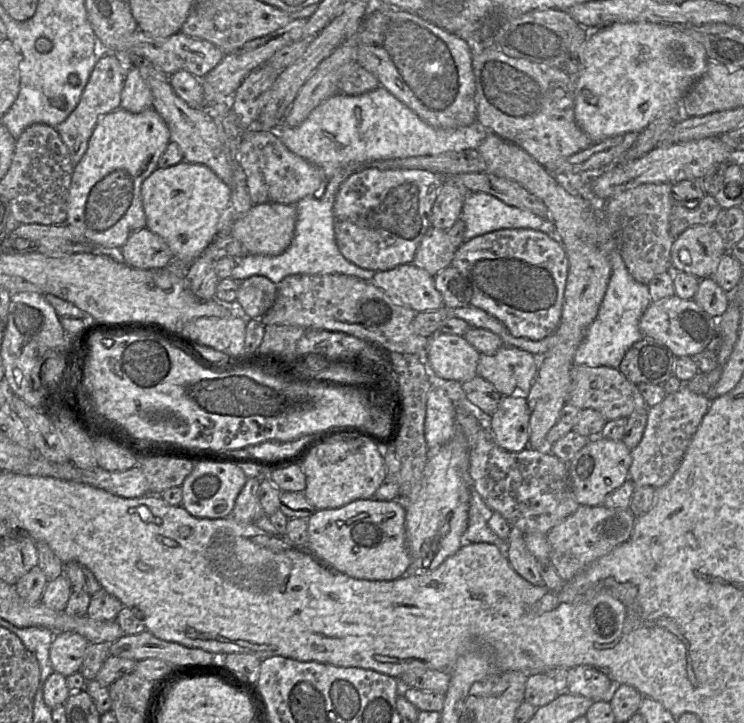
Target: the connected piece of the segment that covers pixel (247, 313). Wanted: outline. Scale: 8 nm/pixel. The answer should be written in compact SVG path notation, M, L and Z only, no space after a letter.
M251 276L239 284L237 310L247 319L260 319L272 308L277 286L264 276Z

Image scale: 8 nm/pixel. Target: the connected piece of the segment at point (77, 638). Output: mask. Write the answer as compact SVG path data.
M76 632L56 633L50 647L50 661L55 672L64 677L79 672L90 643Z

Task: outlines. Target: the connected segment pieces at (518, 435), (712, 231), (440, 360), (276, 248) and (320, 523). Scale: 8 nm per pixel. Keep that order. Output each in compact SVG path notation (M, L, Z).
M506 396L487 419L487 428L500 448L520 452L529 447L529 420L527 398Z
M714 224L693 225L674 239L670 251L672 271L685 272L699 280L712 277L727 252Z
M439 332L429 339L424 361L436 381L463 383L477 376L480 355L463 336Z
M281 203L253 205L247 213L236 216L231 235L243 244L248 254L276 256L290 246L294 237L296 220L295 205Z
M359 499L339 508L316 510L308 521L308 548L332 569L352 578L391 581L403 577L411 565L406 546L406 511L400 501Z

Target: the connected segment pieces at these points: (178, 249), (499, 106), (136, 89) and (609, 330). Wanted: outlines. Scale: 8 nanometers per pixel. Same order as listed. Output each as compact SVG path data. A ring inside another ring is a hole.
M182 161L168 168L157 168L141 185L146 228L168 244L175 262L190 265L217 236L217 224L222 212L231 205L231 193L231 187L203 164Z
M494 46L473 56L472 70L476 87L476 120L490 132L521 147L540 165L558 161L594 143L576 123L574 77L564 70L509 57Z
M136 65L128 66L121 93L121 108L131 113L140 113L152 107L153 95Z
M617 249L611 253L610 263L611 275L597 315L574 355L574 363L577 365L619 368L628 349L643 338L639 321L652 302L648 285L636 281L630 275Z

